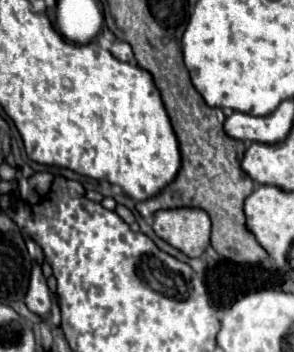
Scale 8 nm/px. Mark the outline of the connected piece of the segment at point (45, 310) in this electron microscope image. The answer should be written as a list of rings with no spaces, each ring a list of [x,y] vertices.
[[[34,262],[32,272],[30,272],[30,286],[26,292],[26,306],[36,312],[42,318],[50,316],[50,290],[46,284],[46,278],[40,270],[40,266]]]

